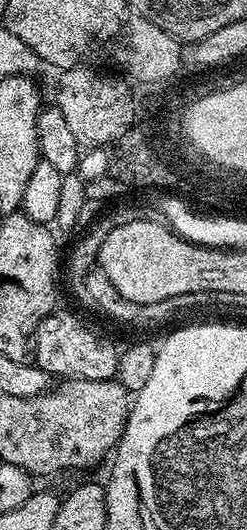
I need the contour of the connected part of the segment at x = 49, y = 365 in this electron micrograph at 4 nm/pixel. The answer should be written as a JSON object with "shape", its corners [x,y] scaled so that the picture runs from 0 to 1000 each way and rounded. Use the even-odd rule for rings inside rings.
{"shape":[[[223,589],[166,608],[130,640],[134,681],[178,702],[235,717],[437,717],[478,704],[482,655],[462,655],[413,630],[344,615],[300,592]]]}

